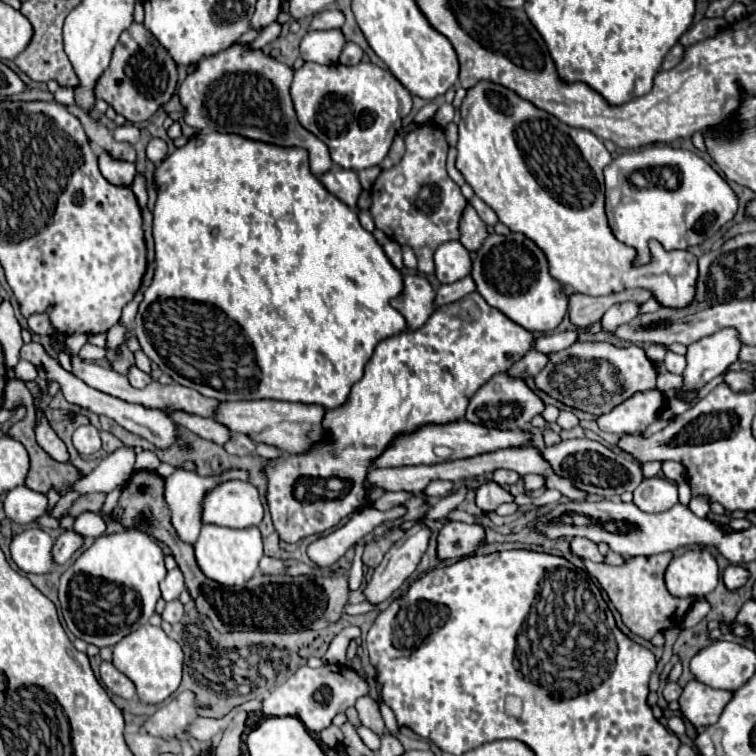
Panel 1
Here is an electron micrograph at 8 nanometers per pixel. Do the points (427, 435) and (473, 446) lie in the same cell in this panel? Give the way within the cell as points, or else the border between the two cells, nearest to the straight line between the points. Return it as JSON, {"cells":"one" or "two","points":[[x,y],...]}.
{"cells":"one","points":[[473,445]]}

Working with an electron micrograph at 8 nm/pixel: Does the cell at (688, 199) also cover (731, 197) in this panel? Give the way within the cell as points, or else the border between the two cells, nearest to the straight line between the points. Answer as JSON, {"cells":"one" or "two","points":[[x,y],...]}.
{"cells":"one","points":[[710,199]]}

